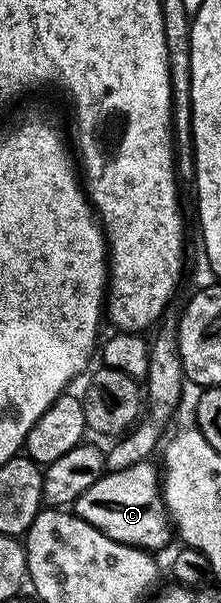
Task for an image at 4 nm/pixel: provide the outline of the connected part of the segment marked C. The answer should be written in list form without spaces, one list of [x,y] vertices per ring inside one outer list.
[[[143,461],[120,472],[105,472],[94,484],[82,492],[74,503],[74,512],[86,524],[98,528],[110,540],[118,540],[127,546],[137,546],[139,550],[157,552],[174,538],[174,527],[164,508],[162,478],[151,466],[151,461]]]

